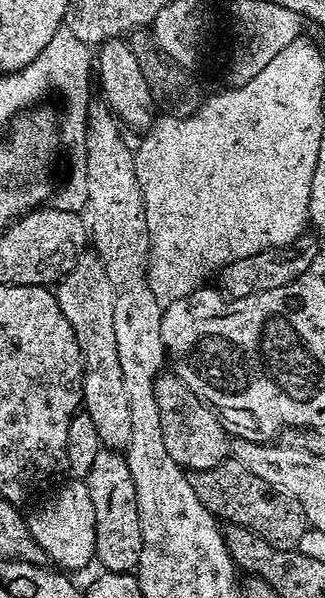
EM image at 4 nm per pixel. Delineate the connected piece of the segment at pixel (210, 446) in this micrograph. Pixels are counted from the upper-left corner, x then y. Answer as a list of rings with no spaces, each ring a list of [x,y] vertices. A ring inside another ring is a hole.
[[[173,372],[159,374],[154,387],[156,408],[160,408],[160,432],[164,432],[164,448],[168,448],[168,456],[187,472],[211,470],[227,461],[232,442],[226,439],[226,430],[217,418],[215,407],[196,396],[196,392],[192,392],[192,388]]]

